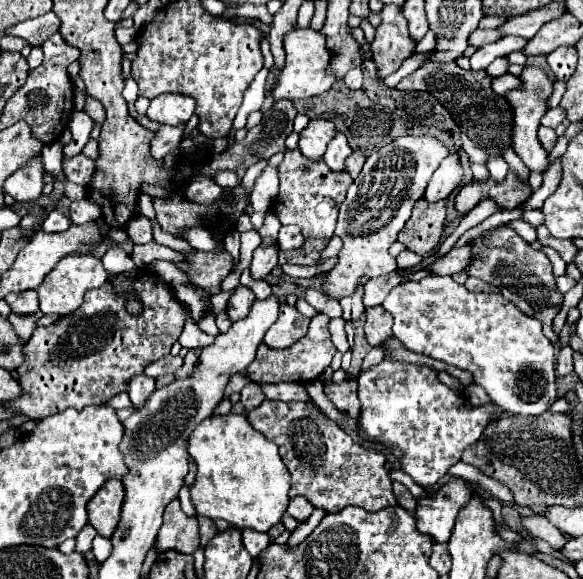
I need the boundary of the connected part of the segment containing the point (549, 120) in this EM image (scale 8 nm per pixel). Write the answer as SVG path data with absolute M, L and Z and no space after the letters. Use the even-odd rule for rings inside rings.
M552 108L548 110L548 114L542 118L542 124L548 126L548 128L556 128L558 124L562 124L566 120L566 110L564 108Z

